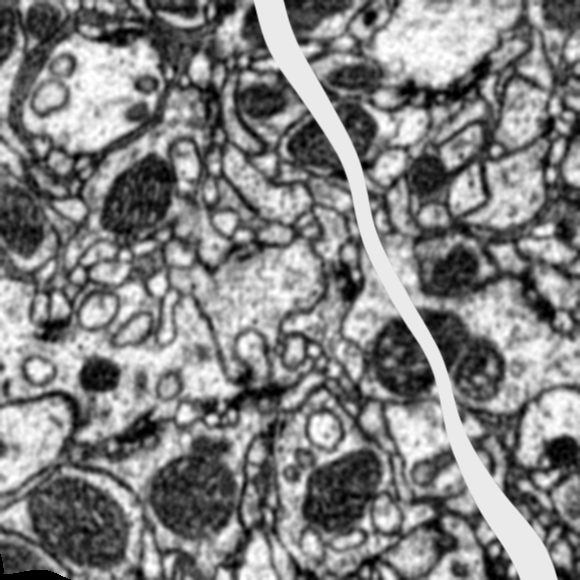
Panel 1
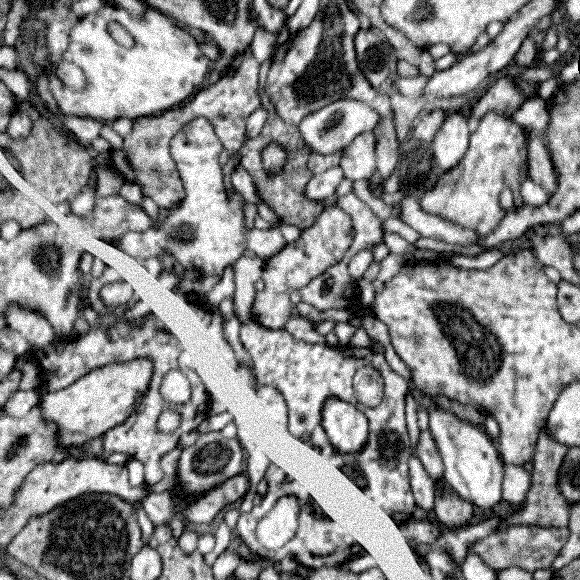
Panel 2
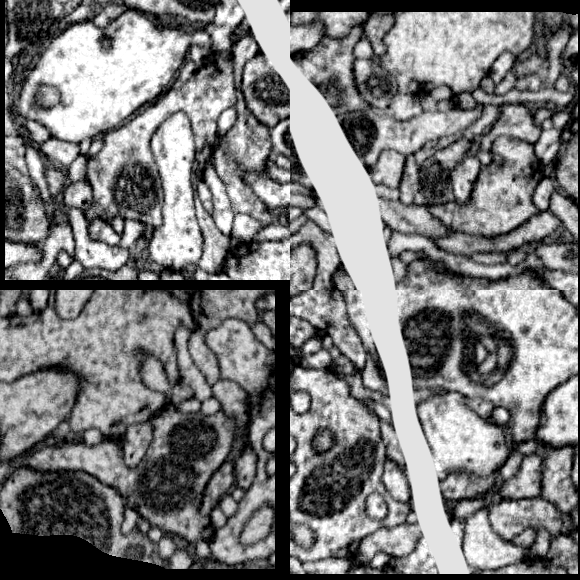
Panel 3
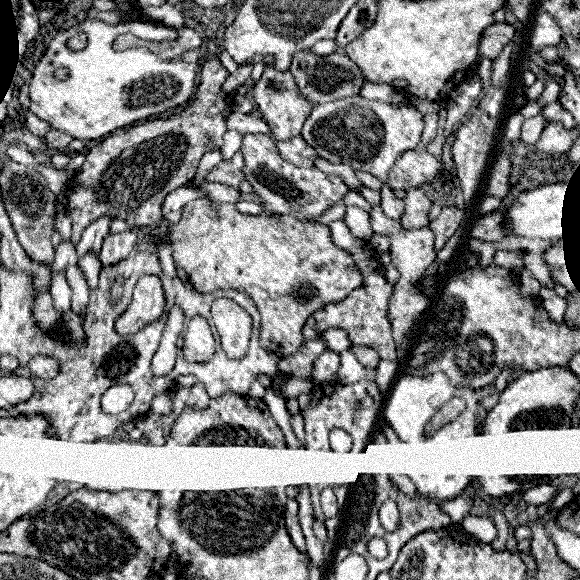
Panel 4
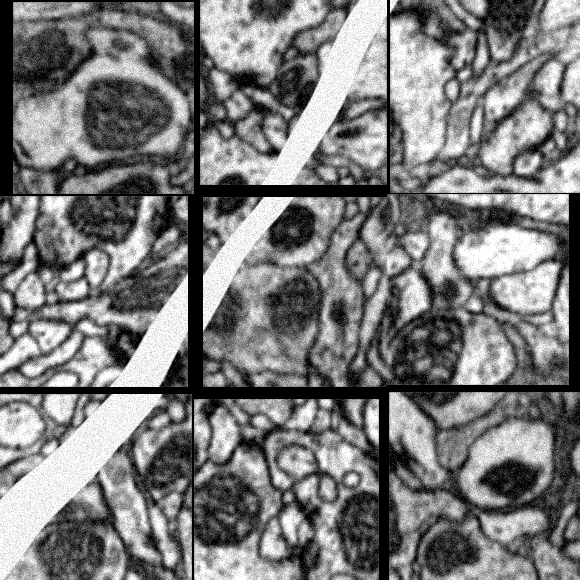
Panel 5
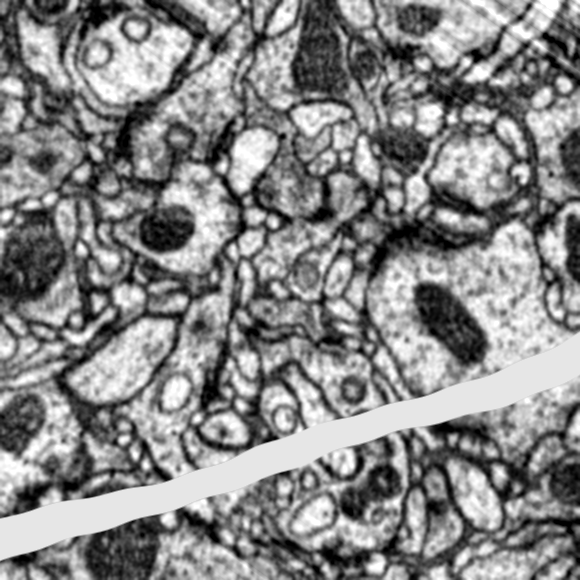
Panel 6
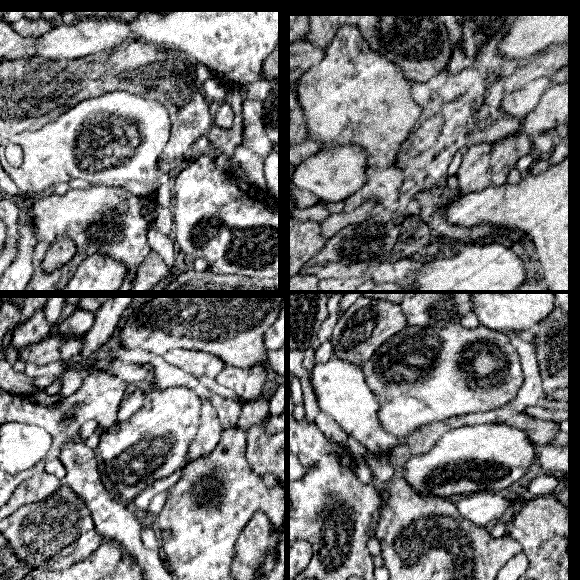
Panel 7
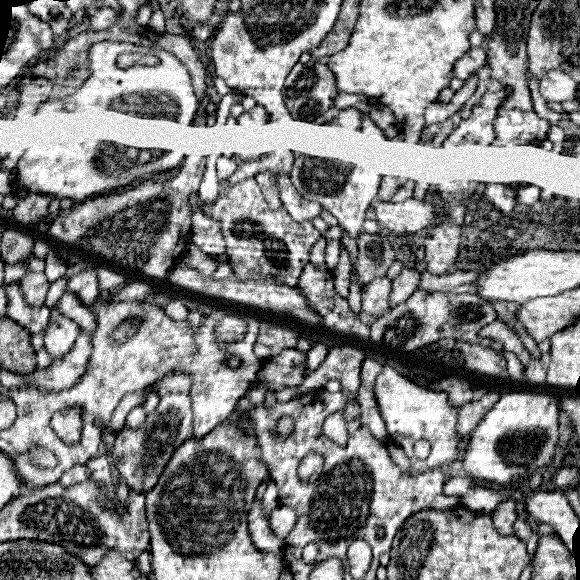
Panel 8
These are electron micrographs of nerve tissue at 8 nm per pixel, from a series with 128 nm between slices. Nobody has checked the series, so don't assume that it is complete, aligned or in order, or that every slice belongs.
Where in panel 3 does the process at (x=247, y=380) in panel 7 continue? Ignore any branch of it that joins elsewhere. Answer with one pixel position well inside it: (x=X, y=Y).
(x=296, y=331)

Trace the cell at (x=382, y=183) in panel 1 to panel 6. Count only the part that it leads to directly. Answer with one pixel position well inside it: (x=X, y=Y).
(x=345, y=134)

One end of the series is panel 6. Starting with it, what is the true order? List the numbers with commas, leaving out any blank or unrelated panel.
6, 2, 3, 1, 4, 8, 5, 7

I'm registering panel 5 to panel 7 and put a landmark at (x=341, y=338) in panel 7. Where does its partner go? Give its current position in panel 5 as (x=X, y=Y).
(x=384, y=348)

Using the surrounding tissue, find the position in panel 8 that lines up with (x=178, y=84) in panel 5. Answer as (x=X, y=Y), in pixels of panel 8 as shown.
(x=184, y=91)

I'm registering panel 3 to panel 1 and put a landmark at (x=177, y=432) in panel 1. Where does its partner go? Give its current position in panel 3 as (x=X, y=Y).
(x=157, y=420)

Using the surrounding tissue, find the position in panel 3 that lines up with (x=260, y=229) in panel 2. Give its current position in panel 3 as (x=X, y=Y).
(x=230, y=231)

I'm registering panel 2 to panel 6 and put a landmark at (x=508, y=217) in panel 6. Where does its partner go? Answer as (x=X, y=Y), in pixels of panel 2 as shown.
(x=522, y=238)

